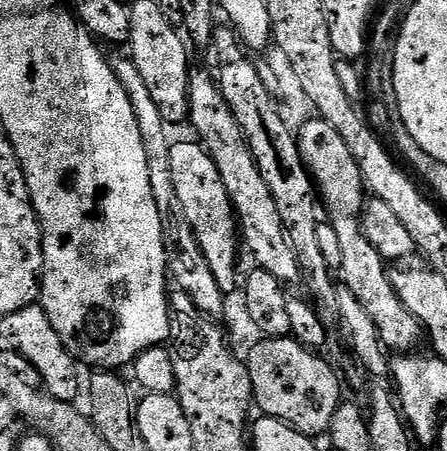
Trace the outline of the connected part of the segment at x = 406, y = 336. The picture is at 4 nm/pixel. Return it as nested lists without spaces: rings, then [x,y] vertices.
[[[312,119],[300,130],[296,130],[297,146],[301,152],[301,161],[315,182],[315,188],[323,202],[323,209],[329,212],[328,224],[335,227],[335,235],[339,235],[341,263],[345,273],[344,288],[349,289],[363,303],[363,308],[371,319],[375,319],[375,327],[381,336],[381,343],[389,351],[413,351],[423,341],[423,330],[411,311],[399,299],[393,290],[390,270],[387,263],[371,247],[365,238],[362,213],[367,204],[367,186],[361,180],[361,166],[351,155],[347,143],[343,143],[343,135],[331,127],[331,123],[320,119]]]

